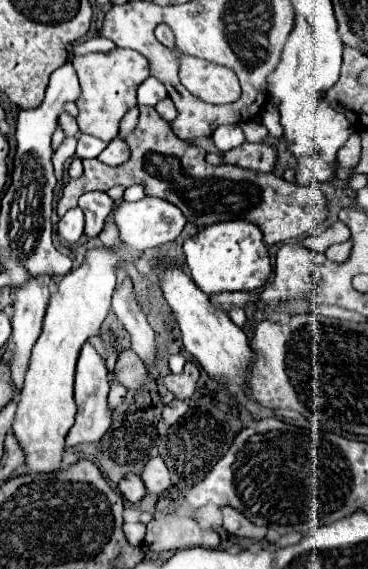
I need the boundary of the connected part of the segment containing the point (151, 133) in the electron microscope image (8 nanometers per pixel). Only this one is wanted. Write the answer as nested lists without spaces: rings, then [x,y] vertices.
[[[143,106],[139,112],[139,124],[129,136],[131,158],[121,166],[105,166],[97,158],[83,160],[83,176],[69,180],[69,184],[63,188],[63,196],[57,204],[59,216],[77,206],[77,200],[83,192],[105,192],[117,184],[123,188],[141,184],[147,196],[157,196],[175,204],[187,222],[191,220],[197,228],[227,220],[249,220],[261,228],[265,244],[287,242],[309,232],[313,226],[325,220],[325,210],[321,210],[321,206],[309,206],[309,190],[305,190],[305,186],[285,182],[273,174],[261,174],[231,164],[211,166],[205,162],[205,150],[177,138],[169,128],[169,122],[157,116],[155,108]]]

